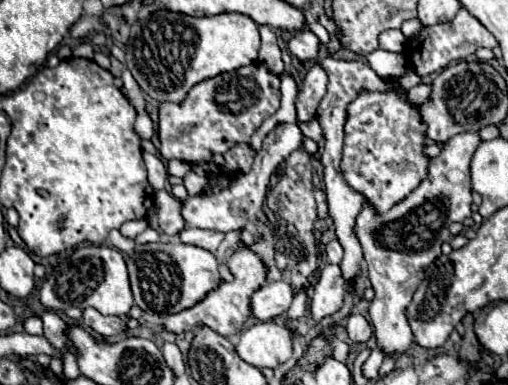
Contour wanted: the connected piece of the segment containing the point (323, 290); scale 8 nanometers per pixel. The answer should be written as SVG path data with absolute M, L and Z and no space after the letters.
M327 264L321 272L319 282L315 284L313 302L311 302L311 316L315 320L323 320L333 316L341 310L345 298L345 280L337 264Z

